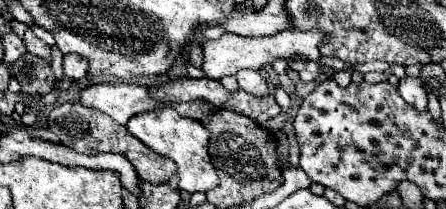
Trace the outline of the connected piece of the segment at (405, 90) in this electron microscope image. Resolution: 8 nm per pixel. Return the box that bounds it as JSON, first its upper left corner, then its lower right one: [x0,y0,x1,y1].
[399,77,427,113]

